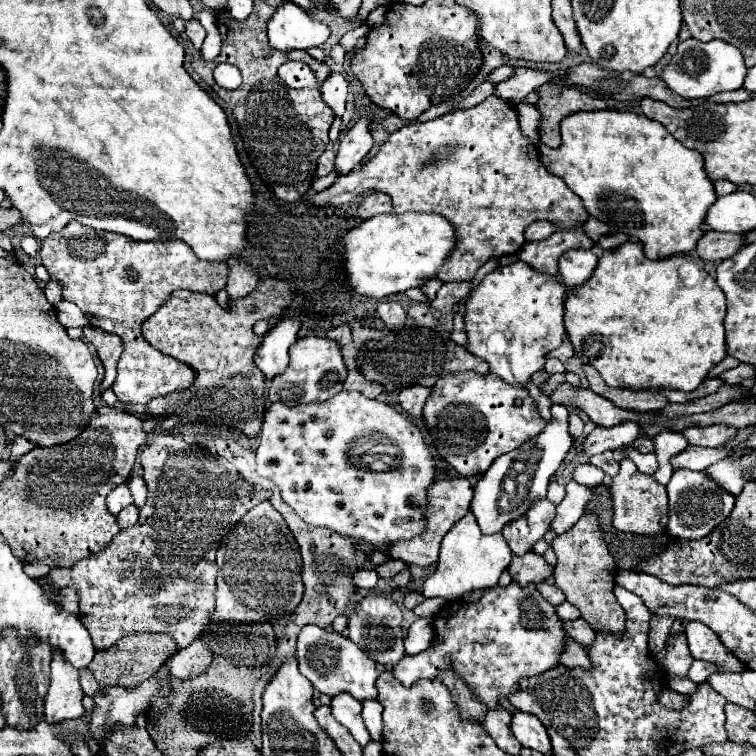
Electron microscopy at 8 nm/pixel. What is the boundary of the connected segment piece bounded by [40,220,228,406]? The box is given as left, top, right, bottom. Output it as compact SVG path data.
M76 220L42 240L40 258L50 278L62 284L64 300L70 300L84 310L92 326L116 334L124 342L118 376L112 384L120 402L144 406L156 396L186 390L192 384L194 370L146 344L140 326L142 320L154 314L174 290L184 288L216 296L222 284L226 284L226 262L200 260L192 248L180 240L136 242L122 234L86 228Z

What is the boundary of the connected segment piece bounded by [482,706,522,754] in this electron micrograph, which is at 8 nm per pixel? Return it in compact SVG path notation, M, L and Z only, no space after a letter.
M500 706L500 708L494 708L494 710L486 712L486 716L482 720L482 726L494 738L494 742L498 744L500 750L504 750L508 754L520 754L522 746L514 738L514 734L510 732L510 720L512 720L512 714L504 706Z

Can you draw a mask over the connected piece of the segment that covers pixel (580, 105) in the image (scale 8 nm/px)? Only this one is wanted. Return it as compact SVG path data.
M546 82L540 88L536 88L538 92L538 102L534 104L540 114L540 142L556 148L560 144L560 120L566 118L568 114L580 112L580 110L604 110L608 108L606 100L602 98L594 98L586 92L582 92L576 86L560 86L554 82Z

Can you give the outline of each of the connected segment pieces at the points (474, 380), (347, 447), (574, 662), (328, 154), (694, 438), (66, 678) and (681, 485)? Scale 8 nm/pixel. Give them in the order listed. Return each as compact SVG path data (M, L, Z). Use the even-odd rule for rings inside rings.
M454 372L442 376L432 386L422 418L434 438L438 456L460 476L484 474L498 456L520 448L546 426L546 420L538 414L536 402L528 390L510 386L496 374L478 372ZM516 398L524 402L520 408L514 406Z
M342 390L338 394L334 394L330 400L322 402L322 404L296 404L292 408L282 406L282 404L270 404L266 410L266 418L262 424L262 432L260 432L260 446L256 450L256 462L258 462L258 474L264 478L270 478L282 492L282 500L308 524L312 526L324 526L336 534L342 536L350 536L356 540L364 540L376 548L388 548L388 544L392 544L394 540L408 540L412 536L418 536L420 532L424 532L426 528L426 518L424 518L424 506L426 506L426 492L428 486L436 480L436 468L434 468L434 458L430 456L428 446L424 444L422 432L400 412L396 412L392 406L378 402L378 400L370 400L366 396L362 396L360 392L348 392Z
M566 638L564 642L564 650L560 654L560 664L574 668L574 666L582 666L582 668L590 668L590 660L586 654L586 648L582 644L578 644L576 640Z
M326 150L320 154L318 158L318 168L316 168L316 176L326 176L334 170L334 152Z
M726 424L690 426L690 428L682 430L682 434L684 434L684 438L688 440L688 444L718 448L718 446L724 446L726 442L734 440L734 436L738 436L738 428L726 426Z
M54 650L50 662L50 686L44 696L46 722L60 724L64 720L82 718L82 698L84 692L78 682L78 670L64 660L60 650Z
M676 470L666 490L670 498L670 508L668 508L670 518L668 518L666 532L676 538L696 540L700 536L708 536L714 530L714 526L726 520L734 508L734 496L726 492L722 486L718 486L714 480L710 480L704 472Z

